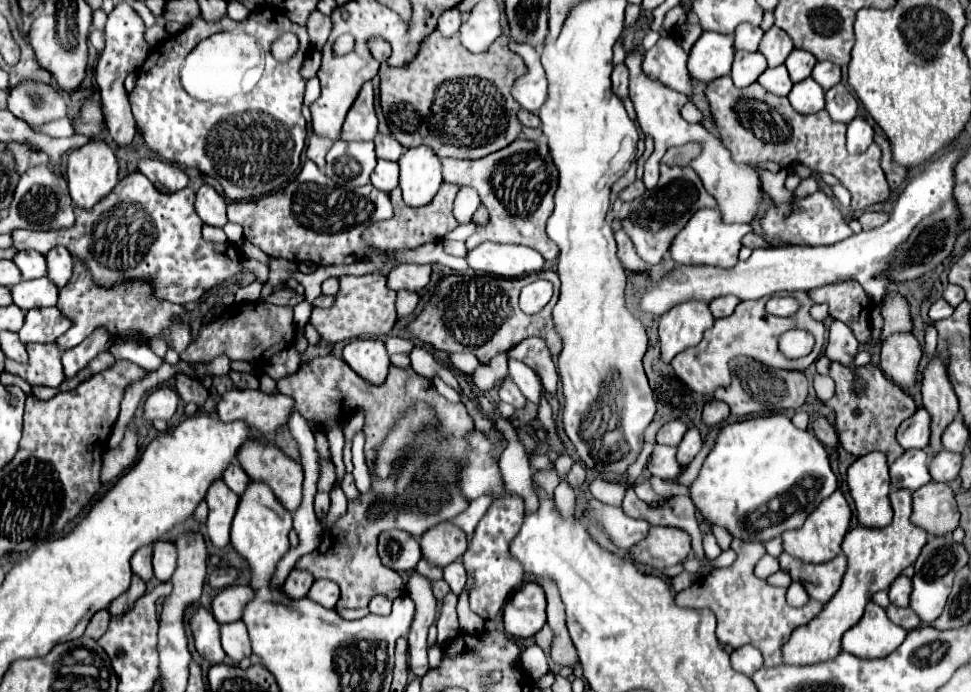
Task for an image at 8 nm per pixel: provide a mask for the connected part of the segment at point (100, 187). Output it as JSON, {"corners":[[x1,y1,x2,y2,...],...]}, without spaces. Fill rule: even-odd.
{"corners":[[93,140,89,144,73,150,67,158,67,182,69,182,69,194,73,198,73,206,77,206,81,210,91,210,119,182,117,158,115,158,113,150,105,142,93,142]]}

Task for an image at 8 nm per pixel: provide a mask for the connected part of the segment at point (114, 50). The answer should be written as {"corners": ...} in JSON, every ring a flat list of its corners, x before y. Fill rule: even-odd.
{"corners":[[121,2,113,8,113,12,107,18,105,24,105,48,99,56,97,68,95,68,95,78,101,90,101,104,103,104,103,114,105,114,105,122,109,128,111,138,119,144,119,146,127,146,133,142,135,136,135,120,131,114,131,104,129,104,129,94,123,88,123,80,135,72,137,68,143,66,145,58,149,56,149,44,145,42,145,24,139,18,139,14,127,4]]}

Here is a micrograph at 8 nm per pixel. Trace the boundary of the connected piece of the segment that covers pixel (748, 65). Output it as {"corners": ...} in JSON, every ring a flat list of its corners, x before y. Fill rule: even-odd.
{"corners":[[735,52,735,62,731,70,731,78,737,88,745,88,753,84,761,72,767,68,767,60,761,52]]}

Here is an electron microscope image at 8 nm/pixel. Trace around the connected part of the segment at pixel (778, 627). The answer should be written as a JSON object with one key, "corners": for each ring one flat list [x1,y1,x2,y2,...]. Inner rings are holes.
{"corners":[[735,538,731,548,737,552,737,560,729,568,715,570,703,578,699,578,693,586,677,592,675,602,687,608,709,608,717,616,717,638,721,644,731,644,733,648,753,644,763,652,765,666,781,664,781,646,789,640,791,632,801,626,809,624,823,608,821,602,809,600,801,608,793,608,787,604,785,588,771,586,767,580,759,580,753,574,758,560,766,553,761,542,745,542]]}

